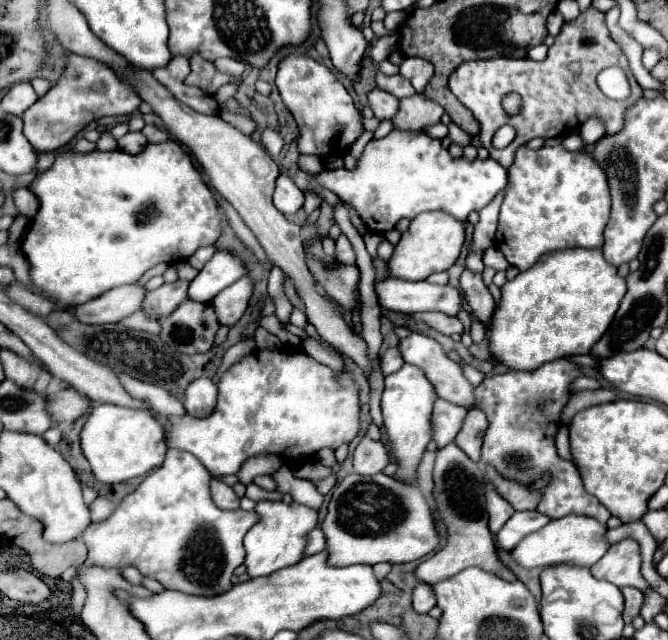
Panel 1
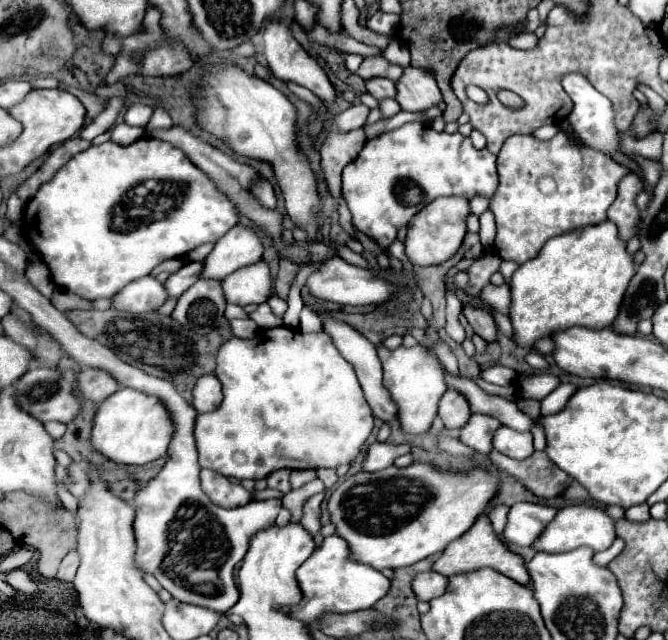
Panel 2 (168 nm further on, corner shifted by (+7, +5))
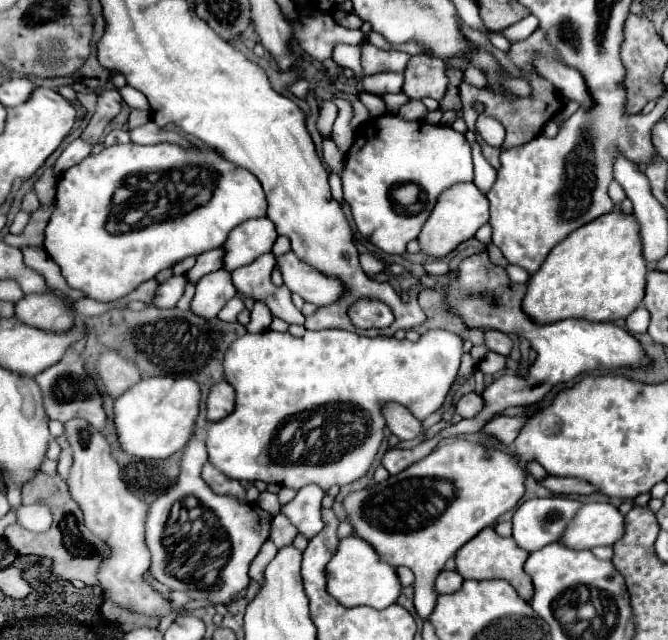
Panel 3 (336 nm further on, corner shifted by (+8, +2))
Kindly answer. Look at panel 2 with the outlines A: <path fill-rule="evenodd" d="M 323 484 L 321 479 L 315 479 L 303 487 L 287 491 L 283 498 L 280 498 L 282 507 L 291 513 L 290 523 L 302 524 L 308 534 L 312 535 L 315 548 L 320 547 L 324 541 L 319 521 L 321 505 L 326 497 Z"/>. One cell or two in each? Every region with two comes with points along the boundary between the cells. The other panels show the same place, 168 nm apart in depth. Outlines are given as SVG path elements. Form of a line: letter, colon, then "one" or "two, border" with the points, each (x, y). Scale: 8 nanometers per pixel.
A: two, border (323, 491), (312, 495), (303, 504), (301, 522)

